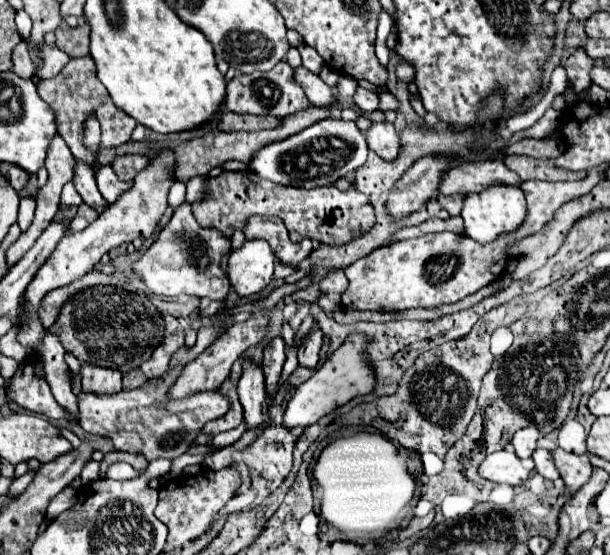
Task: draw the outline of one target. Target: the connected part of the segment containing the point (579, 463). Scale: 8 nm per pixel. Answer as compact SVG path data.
M561 448L553 450L553 458L557 464L557 470L561 474L561 478L565 480L567 488L571 490L571 494L575 494L583 484L589 482L593 466L589 462L587 454L569 454Z

